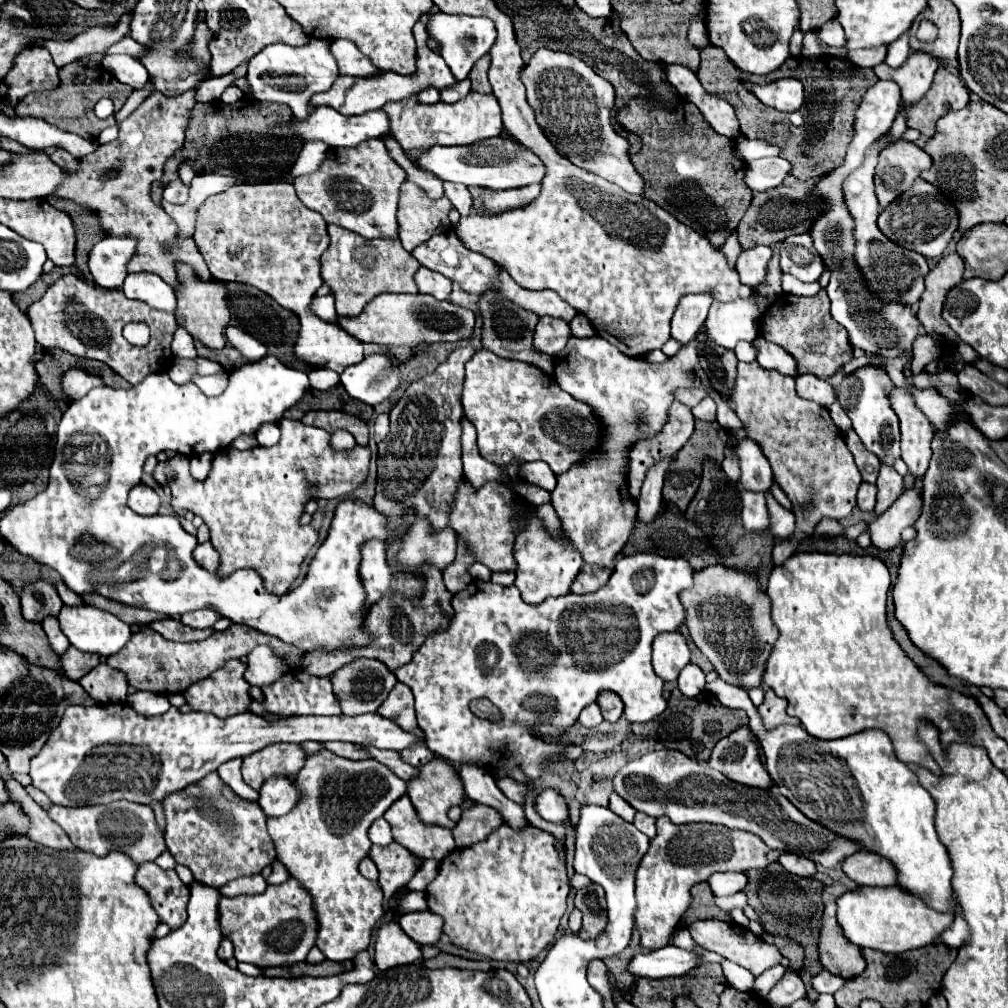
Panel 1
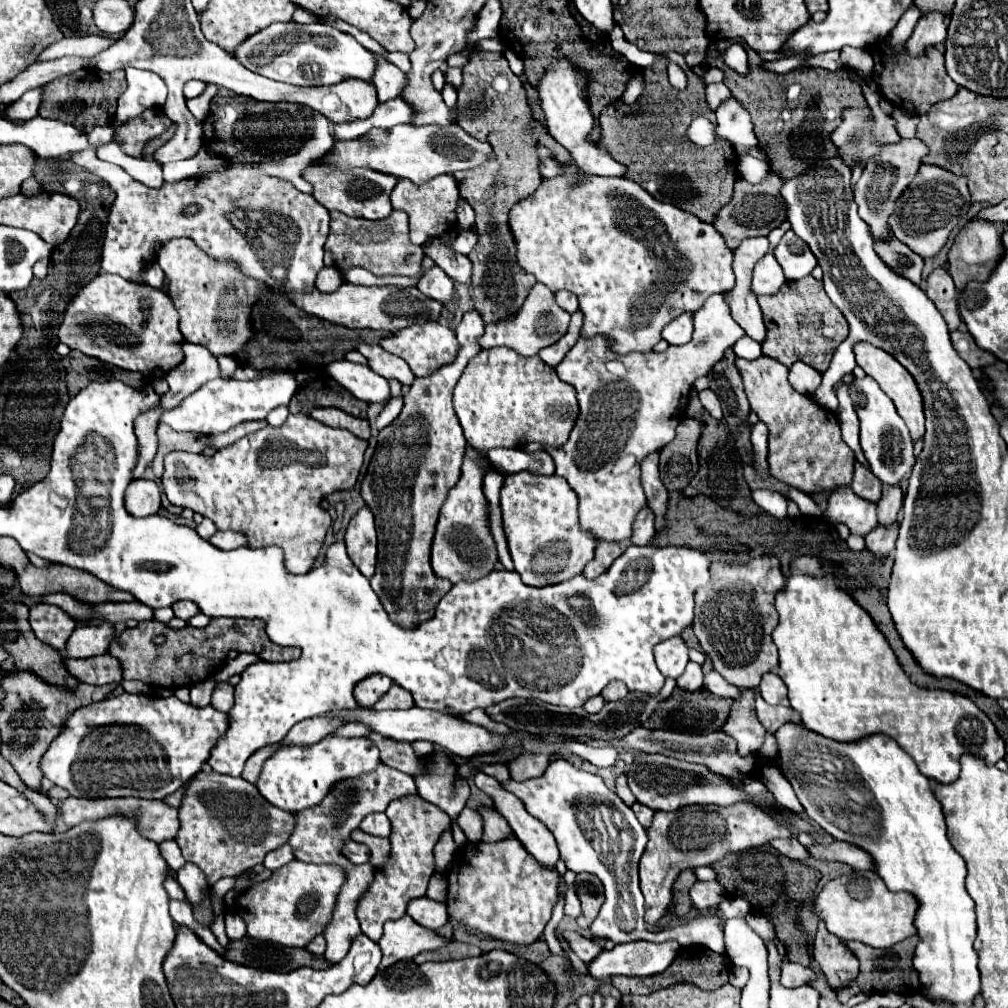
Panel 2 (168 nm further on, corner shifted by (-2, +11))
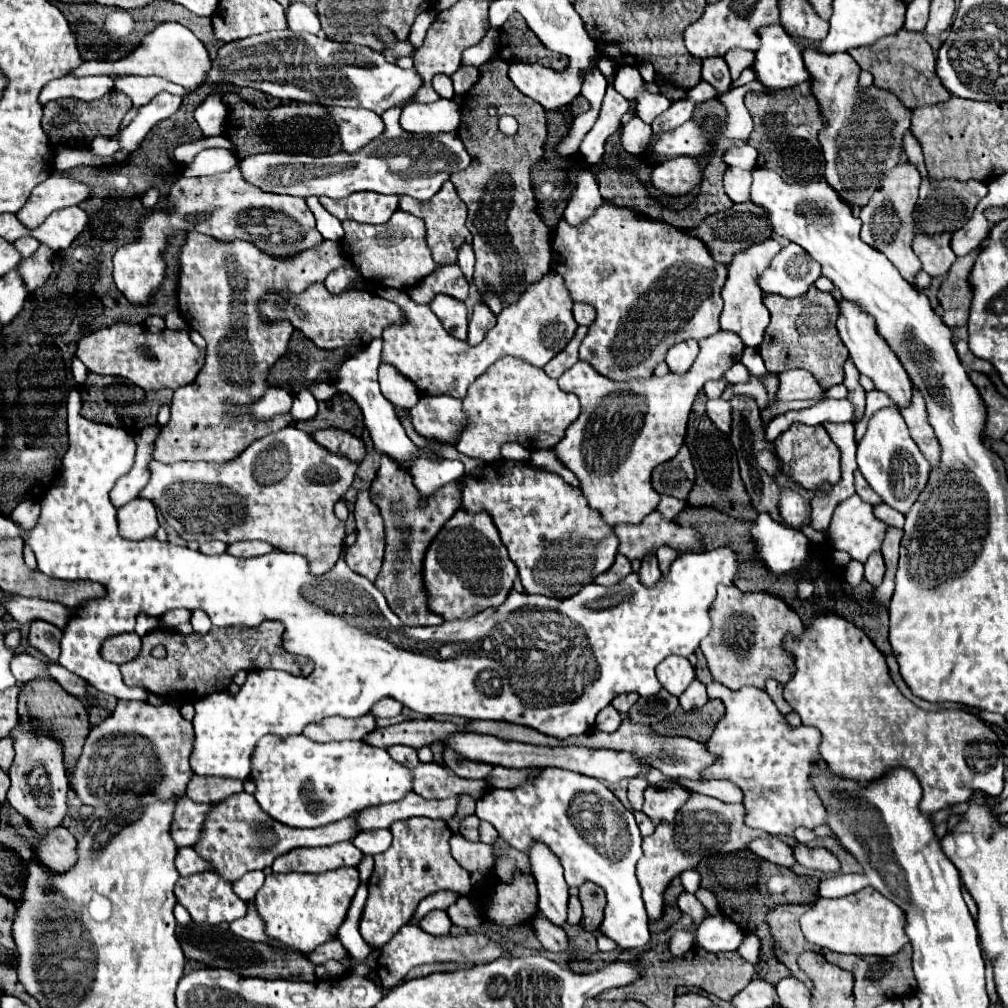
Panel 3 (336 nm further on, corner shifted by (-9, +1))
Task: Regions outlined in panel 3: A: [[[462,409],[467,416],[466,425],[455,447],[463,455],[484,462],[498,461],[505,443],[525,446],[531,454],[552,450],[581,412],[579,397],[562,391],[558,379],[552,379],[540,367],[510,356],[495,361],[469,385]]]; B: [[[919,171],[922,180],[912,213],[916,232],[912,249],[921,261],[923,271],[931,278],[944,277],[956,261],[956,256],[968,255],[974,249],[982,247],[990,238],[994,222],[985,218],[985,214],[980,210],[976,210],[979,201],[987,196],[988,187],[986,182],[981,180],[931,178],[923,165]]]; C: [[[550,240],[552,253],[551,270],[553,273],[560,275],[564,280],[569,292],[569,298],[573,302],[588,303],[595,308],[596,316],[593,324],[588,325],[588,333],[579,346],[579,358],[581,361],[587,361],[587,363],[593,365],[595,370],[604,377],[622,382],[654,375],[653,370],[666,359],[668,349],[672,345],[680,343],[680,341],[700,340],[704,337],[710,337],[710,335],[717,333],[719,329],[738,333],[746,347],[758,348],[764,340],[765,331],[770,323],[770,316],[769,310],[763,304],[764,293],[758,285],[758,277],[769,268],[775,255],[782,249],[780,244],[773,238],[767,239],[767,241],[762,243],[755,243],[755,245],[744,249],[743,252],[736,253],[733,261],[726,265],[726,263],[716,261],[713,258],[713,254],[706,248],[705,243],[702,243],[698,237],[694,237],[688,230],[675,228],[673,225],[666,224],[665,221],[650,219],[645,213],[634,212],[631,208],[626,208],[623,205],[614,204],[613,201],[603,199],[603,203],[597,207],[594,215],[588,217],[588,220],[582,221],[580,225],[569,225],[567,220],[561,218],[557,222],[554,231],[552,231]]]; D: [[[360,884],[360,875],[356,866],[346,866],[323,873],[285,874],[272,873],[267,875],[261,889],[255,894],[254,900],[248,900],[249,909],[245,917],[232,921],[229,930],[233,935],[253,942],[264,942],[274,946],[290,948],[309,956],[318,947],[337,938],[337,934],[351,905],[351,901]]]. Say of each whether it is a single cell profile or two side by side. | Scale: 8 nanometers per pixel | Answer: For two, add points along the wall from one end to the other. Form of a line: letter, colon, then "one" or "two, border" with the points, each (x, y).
A: one
B: two, border (976, 210), (950, 239), (950, 248), (955, 256)
C: two, border (728, 265), (726, 281), (720, 293), (723, 300), (723, 307), (719, 315), (720, 328)
D: two, border (254, 900), (254, 907), (264, 926), (265, 935), (280, 945)

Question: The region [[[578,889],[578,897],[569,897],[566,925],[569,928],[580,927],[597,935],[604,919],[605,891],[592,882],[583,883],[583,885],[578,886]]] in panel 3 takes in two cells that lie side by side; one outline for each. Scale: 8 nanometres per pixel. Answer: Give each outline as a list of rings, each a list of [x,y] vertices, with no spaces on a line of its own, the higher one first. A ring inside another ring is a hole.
[[[592,882],[583,883],[583,885],[578,886],[578,889],[578,896],[582,906],[582,919],[579,927],[597,935],[604,919],[605,891]]]
[[[570,896],[568,900],[568,916],[566,925],[569,928],[578,928],[582,919],[582,906],[578,897]]]

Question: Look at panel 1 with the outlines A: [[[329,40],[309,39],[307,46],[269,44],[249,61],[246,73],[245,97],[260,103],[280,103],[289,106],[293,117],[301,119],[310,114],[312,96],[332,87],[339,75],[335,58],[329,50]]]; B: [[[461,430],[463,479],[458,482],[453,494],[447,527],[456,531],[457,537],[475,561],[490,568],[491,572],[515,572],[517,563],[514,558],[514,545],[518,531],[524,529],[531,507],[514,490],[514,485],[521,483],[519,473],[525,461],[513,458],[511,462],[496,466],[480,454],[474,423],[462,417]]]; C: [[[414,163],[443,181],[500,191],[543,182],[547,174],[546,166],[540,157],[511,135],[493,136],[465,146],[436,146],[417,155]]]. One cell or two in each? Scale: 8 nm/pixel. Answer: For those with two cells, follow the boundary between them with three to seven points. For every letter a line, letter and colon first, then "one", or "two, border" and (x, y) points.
A: one
B: two, border (498, 466), (504, 474), (505, 480), (492, 479), (476, 487), (466, 478), (463, 479)
C: one

